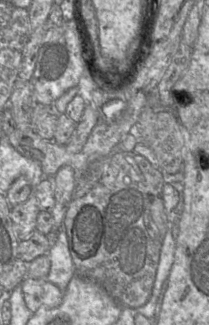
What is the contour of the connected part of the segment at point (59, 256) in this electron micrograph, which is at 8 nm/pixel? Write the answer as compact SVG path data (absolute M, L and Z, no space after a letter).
M64 227L58 230L56 242L49 248L47 255L51 265L46 280L55 284L64 292L70 279L77 274L70 255L68 238Z

